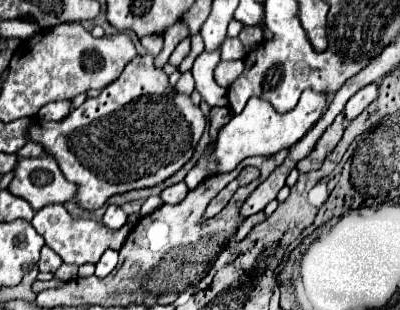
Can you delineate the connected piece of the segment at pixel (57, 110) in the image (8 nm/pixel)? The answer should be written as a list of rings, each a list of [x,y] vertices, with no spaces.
[[[71,100],[51,102],[51,104],[45,104],[45,106],[39,110],[37,118],[41,118],[41,120],[55,120],[55,122],[59,122],[59,120],[67,118],[71,110],[73,110],[73,108],[71,108]]]

